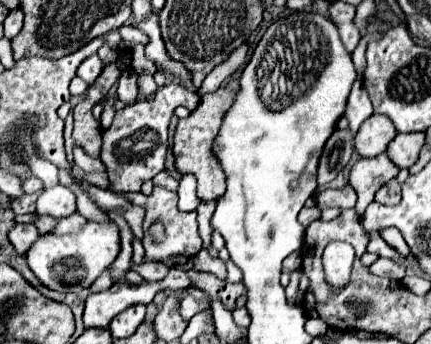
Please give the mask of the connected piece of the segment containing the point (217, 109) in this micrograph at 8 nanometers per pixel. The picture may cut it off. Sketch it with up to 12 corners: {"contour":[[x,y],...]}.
{"contour":[[238,80],[202,96],[178,122],[176,168],[194,174],[198,198],[216,200],[226,176],[212,146]]}

